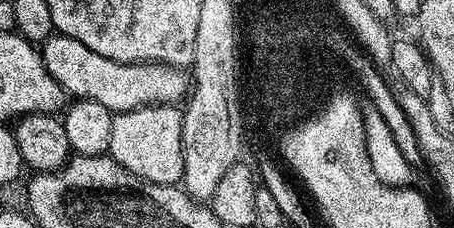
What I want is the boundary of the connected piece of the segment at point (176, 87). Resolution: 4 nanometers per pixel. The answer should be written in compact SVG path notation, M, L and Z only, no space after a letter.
M62 35L48 37L42 42L41 54L49 75L63 88L64 94L80 101L101 103L101 107L109 107L112 114L139 109L142 105L179 103L189 93L189 77L182 68L158 63L141 65L117 63L89 51L85 43L77 43L77 39L72 37Z

